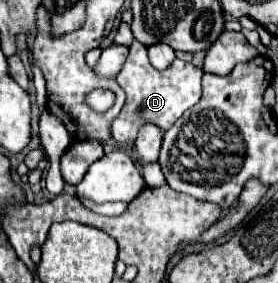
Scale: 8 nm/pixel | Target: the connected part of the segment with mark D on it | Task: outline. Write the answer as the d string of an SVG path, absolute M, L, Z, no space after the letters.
M133 41L129 45L129 57L117 75L117 83L125 89L127 99L119 117L111 125L111 137L117 143L133 145L143 123L155 123L159 129L167 131L185 113L185 109L191 109L201 99L201 75L203 69L197 69L181 59L175 59L165 71L157 71L147 59L147 47L139 41Z

